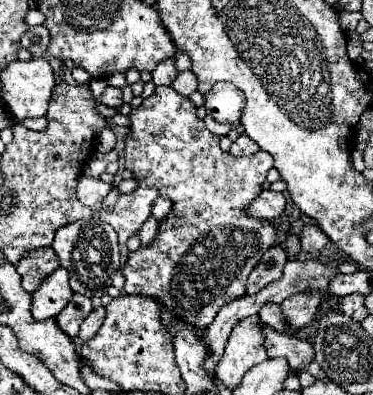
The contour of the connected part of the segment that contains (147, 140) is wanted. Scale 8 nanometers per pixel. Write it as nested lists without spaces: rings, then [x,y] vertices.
[[[157,87],[151,97],[143,99],[143,103],[133,109],[131,133],[125,141],[125,167],[135,173],[139,187],[129,195],[121,195],[113,209],[99,209],[99,219],[115,229],[120,244],[126,244],[151,215],[155,197],[165,195],[171,199],[173,213],[169,211],[159,223],[153,243],[131,251],[125,261],[125,293],[153,297],[161,301],[177,319],[193,325],[197,331],[205,331],[223,305],[245,295],[245,281],[249,273],[257,265],[259,257],[275,243],[275,227],[269,221],[253,219],[245,213],[245,205],[249,205],[253,197],[261,193],[261,183],[273,167],[273,157],[269,157],[265,151],[257,151],[251,157],[241,159],[233,157],[231,153],[223,153],[219,147],[219,137],[205,129],[205,123],[195,115],[195,109],[197,107],[187,97],[181,97],[171,87]]]

